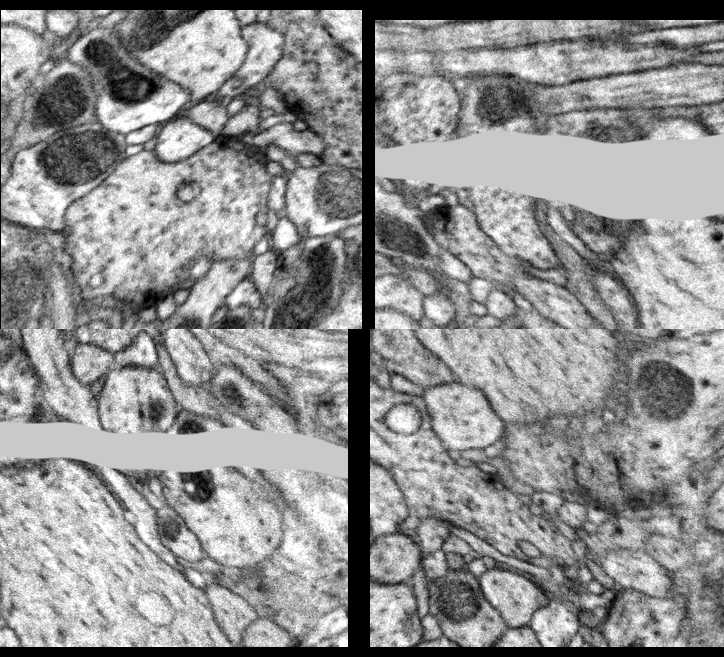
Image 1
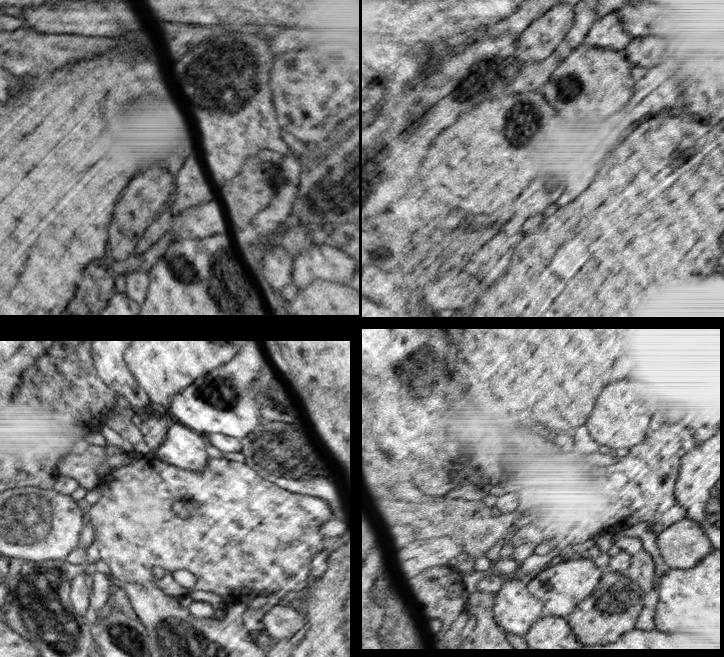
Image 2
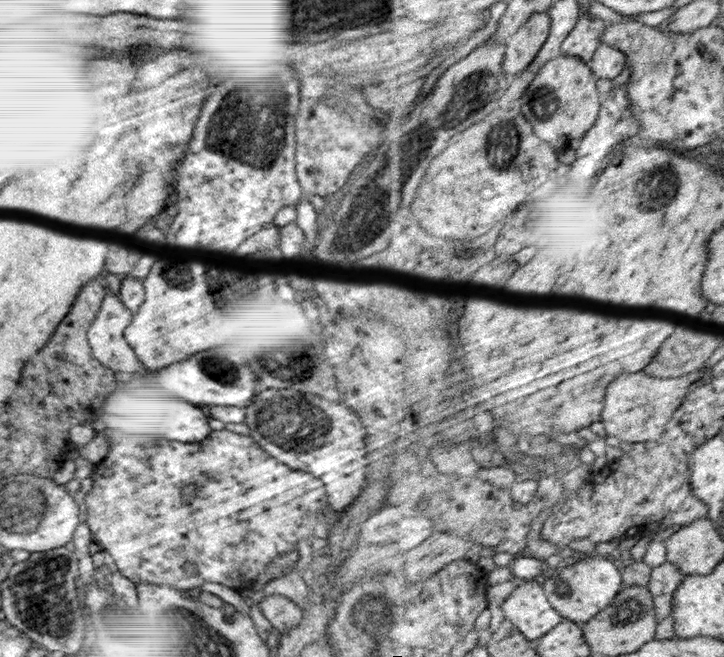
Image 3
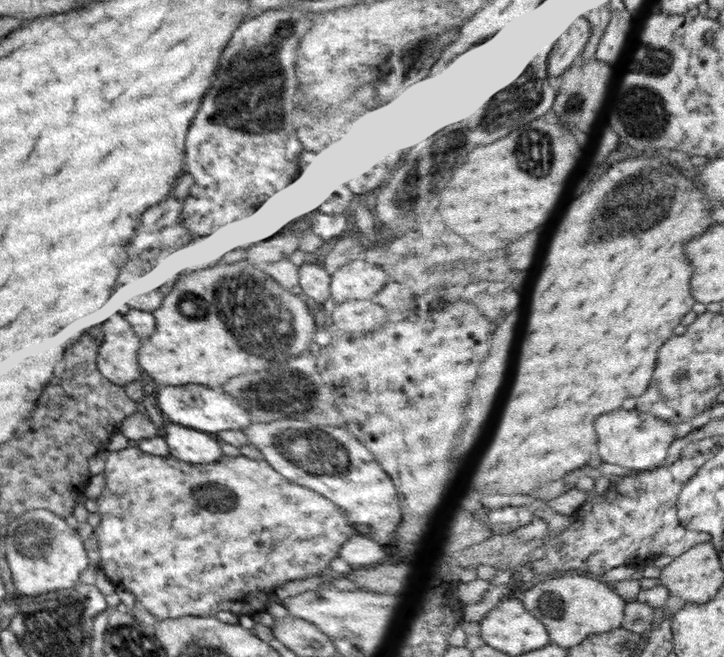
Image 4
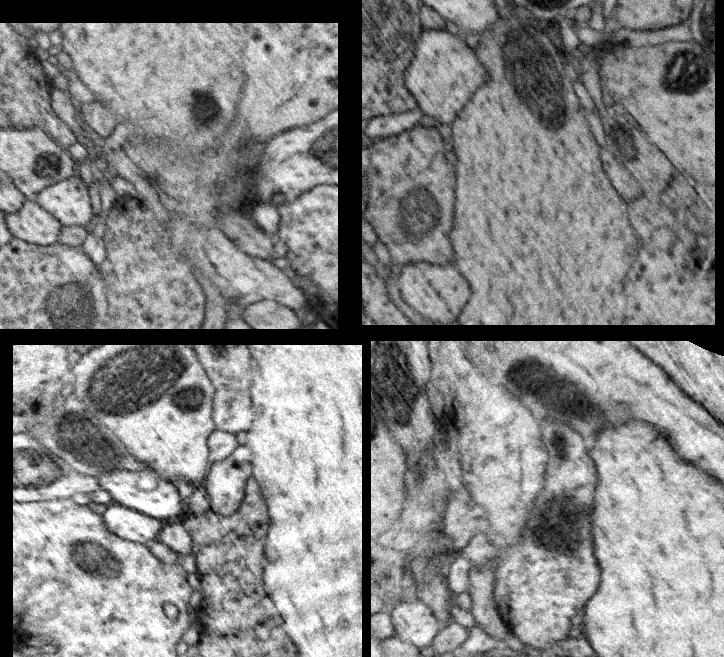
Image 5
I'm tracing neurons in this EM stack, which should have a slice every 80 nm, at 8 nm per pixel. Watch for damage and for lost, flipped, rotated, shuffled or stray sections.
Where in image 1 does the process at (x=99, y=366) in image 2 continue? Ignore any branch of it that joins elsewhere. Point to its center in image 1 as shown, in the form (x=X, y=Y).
(x=268, y=43)

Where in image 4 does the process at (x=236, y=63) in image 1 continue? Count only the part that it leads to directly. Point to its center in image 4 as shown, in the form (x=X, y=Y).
(x=229, y=320)

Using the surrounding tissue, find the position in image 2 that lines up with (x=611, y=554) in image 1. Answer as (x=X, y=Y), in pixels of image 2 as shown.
(x=465, y=536)

